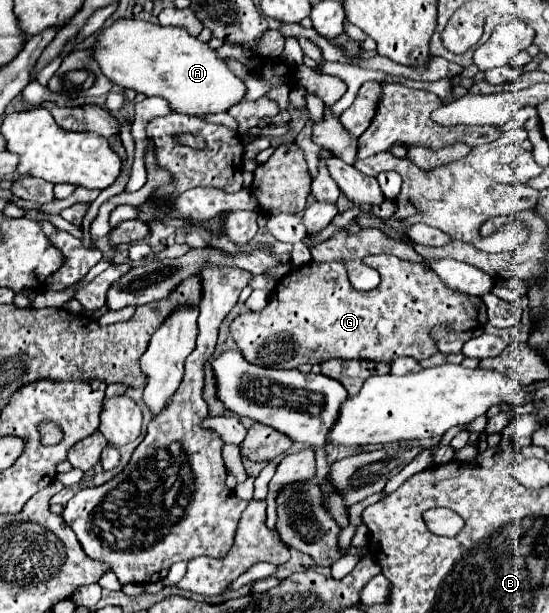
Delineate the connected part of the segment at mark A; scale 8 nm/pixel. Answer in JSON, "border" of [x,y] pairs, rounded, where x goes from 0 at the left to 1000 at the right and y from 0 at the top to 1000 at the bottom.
{"border":[[[213,31],[213,34],[206,34],[206,41],[177,51],[173,67],[177,70],[166,73],[169,96],[180,103],[188,122],[199,132],[206,132],[209,139],[220,139],[220,142],[246,145],[250,152],[264,152],[271,158],[290,155],[290,158],[304,162],[308,171],[322,184],[366,191],[373,184],[413,181],[421,171],[435,168],[446,152],[443,132],[421,119],[421,113],[410,106],[410,100],[403,93],[395,93],[395,86],[377,70],[366,70],[359,60],[348,60],[330,44],[297,44],[297,41],[253,34],[253,31]]]}

